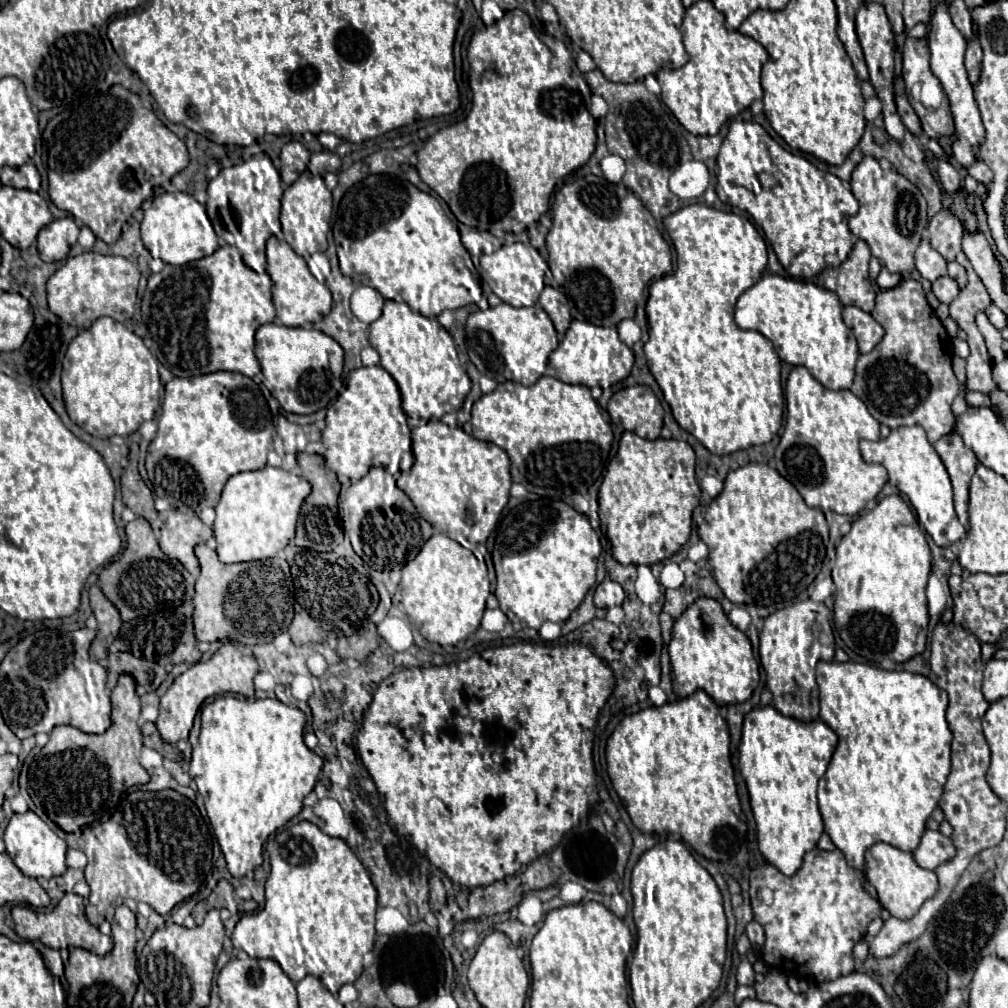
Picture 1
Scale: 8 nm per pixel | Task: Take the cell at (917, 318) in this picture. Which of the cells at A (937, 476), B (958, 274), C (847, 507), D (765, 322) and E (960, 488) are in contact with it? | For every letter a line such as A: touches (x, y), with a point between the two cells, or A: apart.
A: touches (917, 425)
B: apart
C: touches (865, 406)
D: touches (854, 371)
E: touches (943, 435)

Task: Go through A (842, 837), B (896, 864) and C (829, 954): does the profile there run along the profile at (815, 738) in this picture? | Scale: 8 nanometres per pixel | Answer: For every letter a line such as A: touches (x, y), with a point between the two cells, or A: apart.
A: touches (825, 770)
B: apart
C: touches (782, 871)

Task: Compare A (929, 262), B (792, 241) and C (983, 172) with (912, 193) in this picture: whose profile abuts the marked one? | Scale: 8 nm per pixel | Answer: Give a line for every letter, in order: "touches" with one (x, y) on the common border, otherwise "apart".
A: touches (916, 249)
B: touches (853, 214)
C: apart

